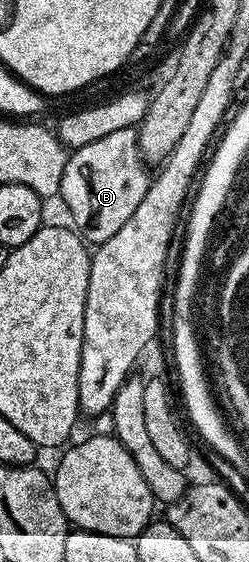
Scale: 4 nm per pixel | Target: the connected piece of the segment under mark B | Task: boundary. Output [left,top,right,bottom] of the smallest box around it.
[59,128,151,242]

